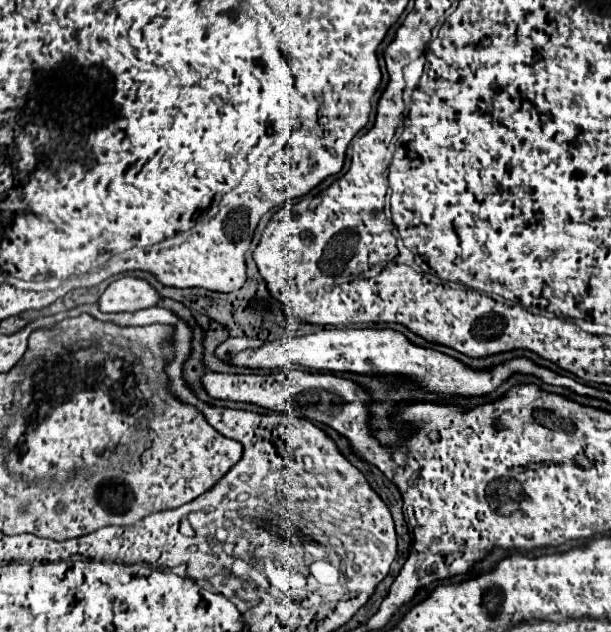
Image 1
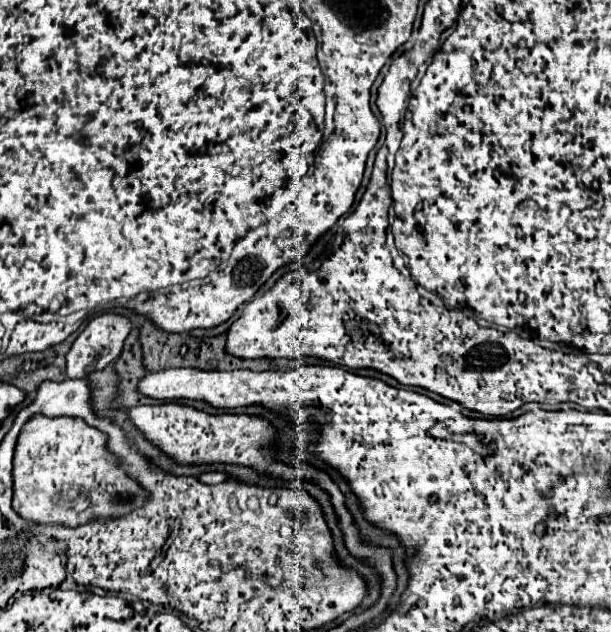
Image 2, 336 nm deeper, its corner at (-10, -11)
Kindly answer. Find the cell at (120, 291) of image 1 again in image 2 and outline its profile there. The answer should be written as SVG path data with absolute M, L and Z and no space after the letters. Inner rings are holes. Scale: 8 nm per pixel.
M105 313L105 315L99 315L95 317L87 327L85 331L75 339L71 351L67 353L67 377L75 377L75 379L81 379L81 377L87 377L89 373L93 371L99 371L99 369L105 369L109 363L113 363L119 353L121 353L121 345L125 341L125 337L129 335L131 331L131 321L123 315L115 315L115 313Z

